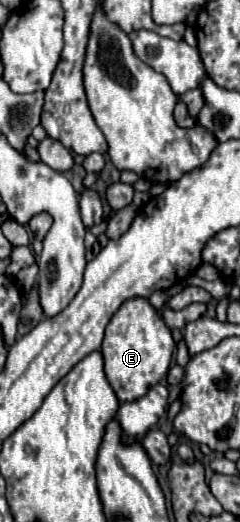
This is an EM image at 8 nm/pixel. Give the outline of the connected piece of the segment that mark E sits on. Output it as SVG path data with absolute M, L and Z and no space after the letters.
M135 297L125 301L119 307L119 311L111 317L101 345L105 375L117 399L121 403L139 399L149 391L149 387L157 385L169 371L173 347L175 347L175 341L171 337L169 327L161 319L159 311L153 309L147 299Z

